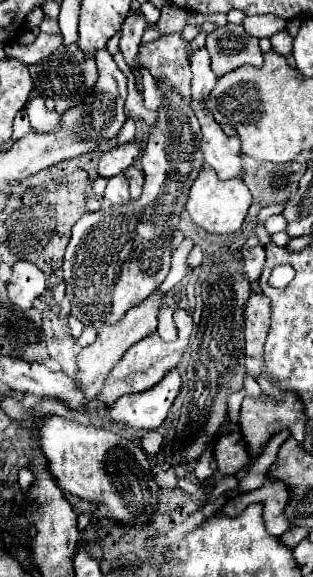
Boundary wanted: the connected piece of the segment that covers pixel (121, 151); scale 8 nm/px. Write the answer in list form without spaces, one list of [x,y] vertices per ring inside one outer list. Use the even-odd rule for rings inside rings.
[[[124,143],[124,145],[118,145],[110,151],[106,151],[102,157],[100,157],[100,163],[98,163],[98,175],[104,177],[104,179],[110,179],[118,173],[122,173],[126,167],[130,167],[136,157],[140,155],[140,147],[136,143]]]

